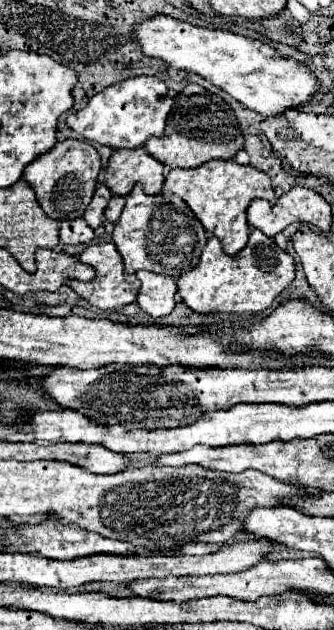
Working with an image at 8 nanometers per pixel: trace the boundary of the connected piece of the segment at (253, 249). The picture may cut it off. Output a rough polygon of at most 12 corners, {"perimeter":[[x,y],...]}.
{"perimeter":[[252,229],[226,255],[210,237],[178,277],[200,313],[254,315],[294,279],[294,259]]}

